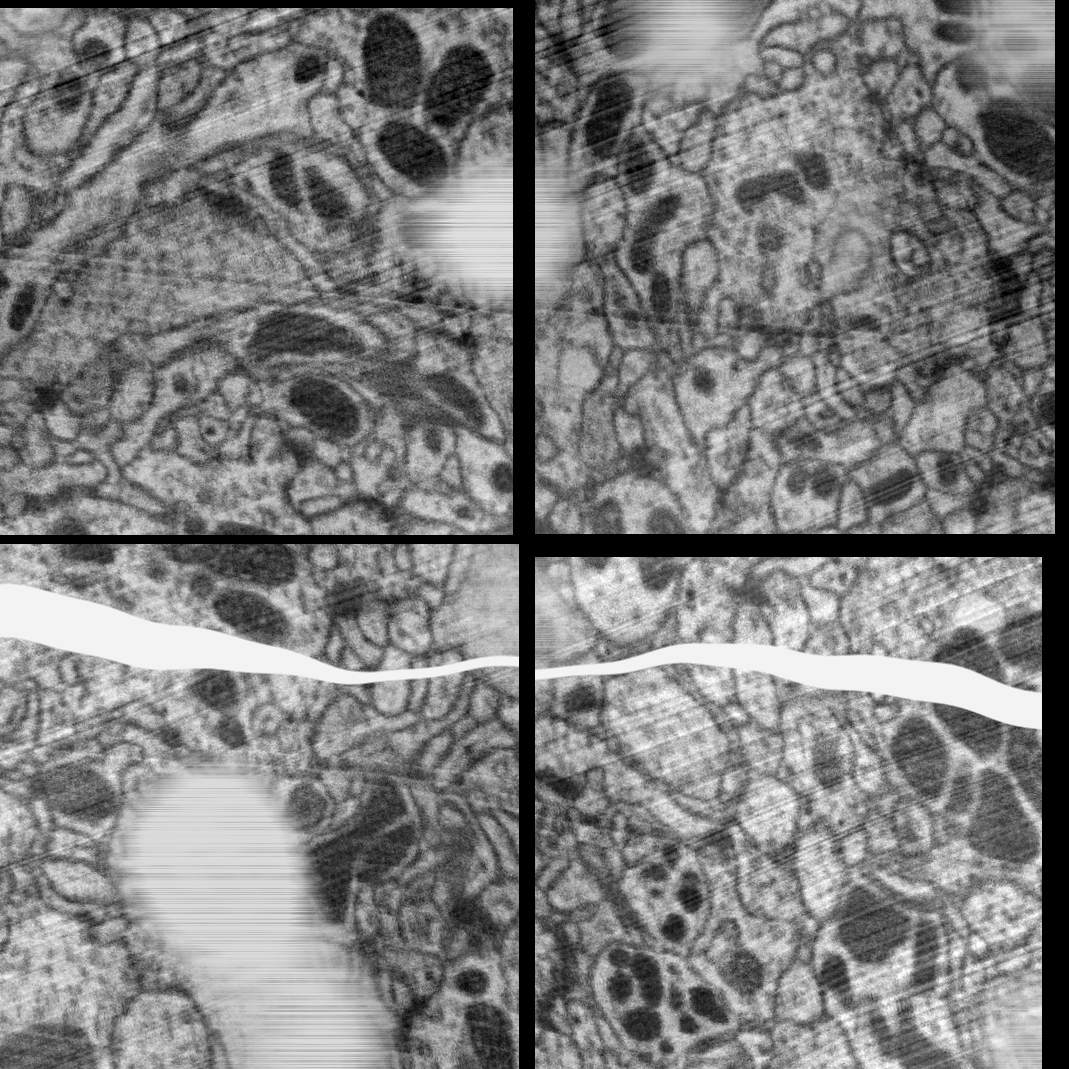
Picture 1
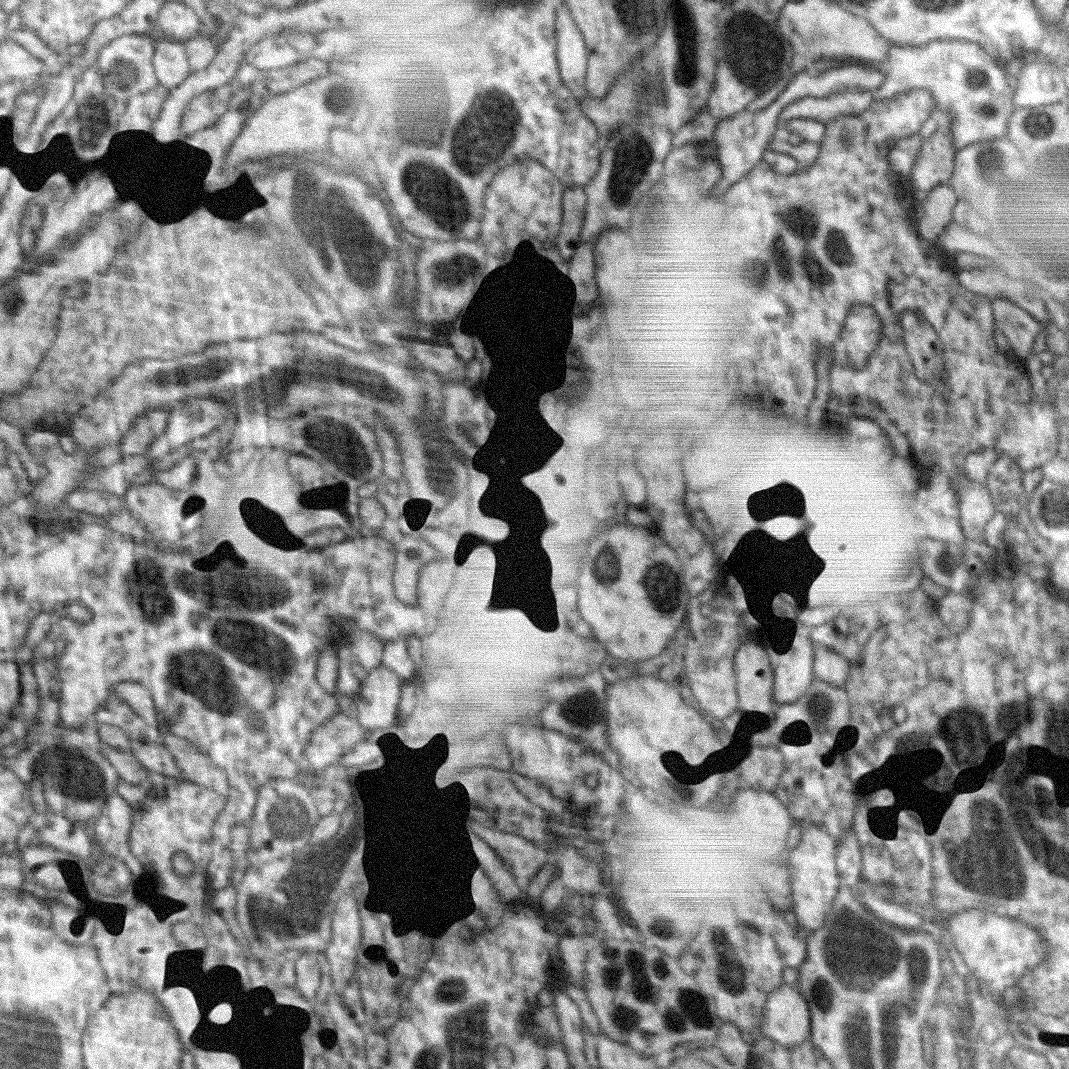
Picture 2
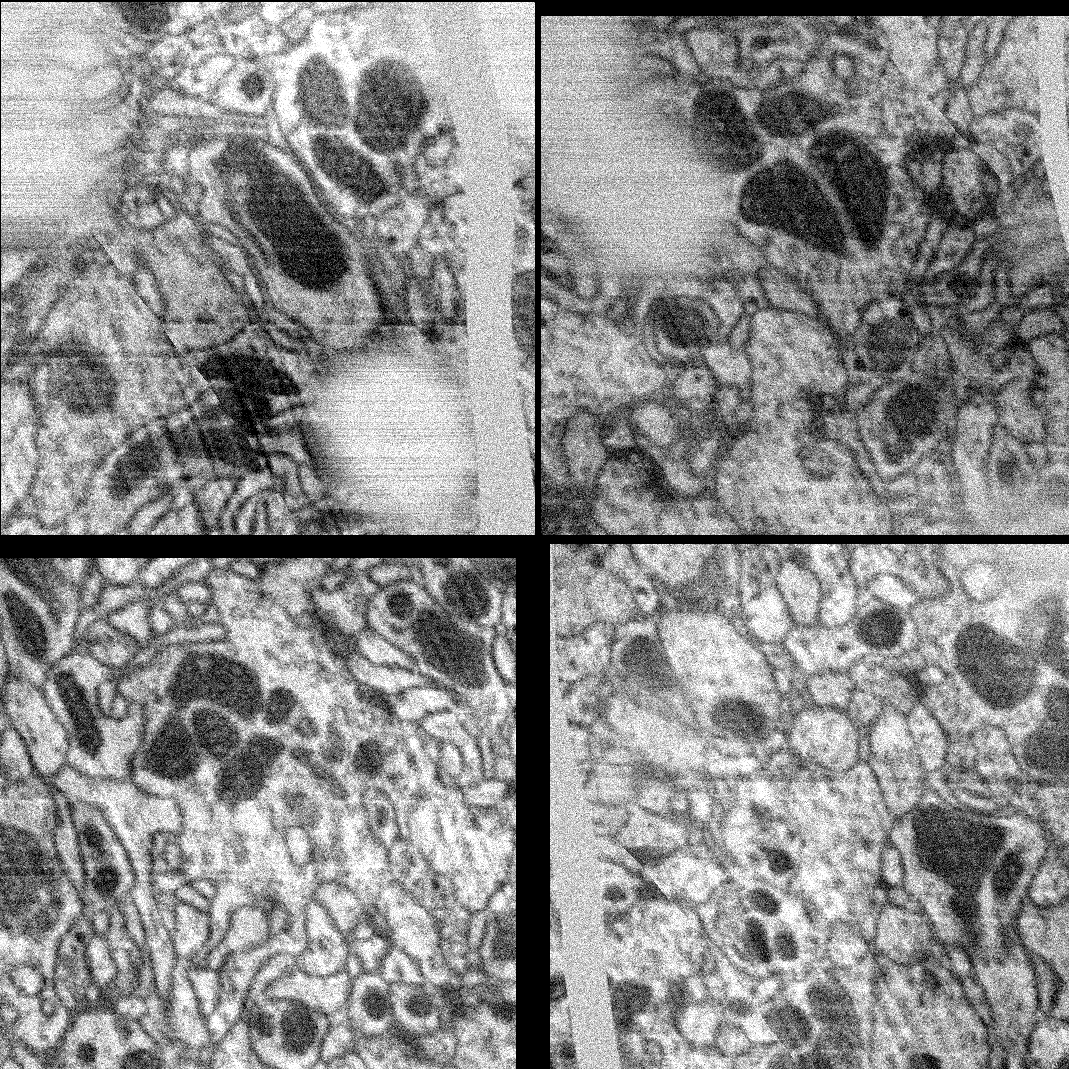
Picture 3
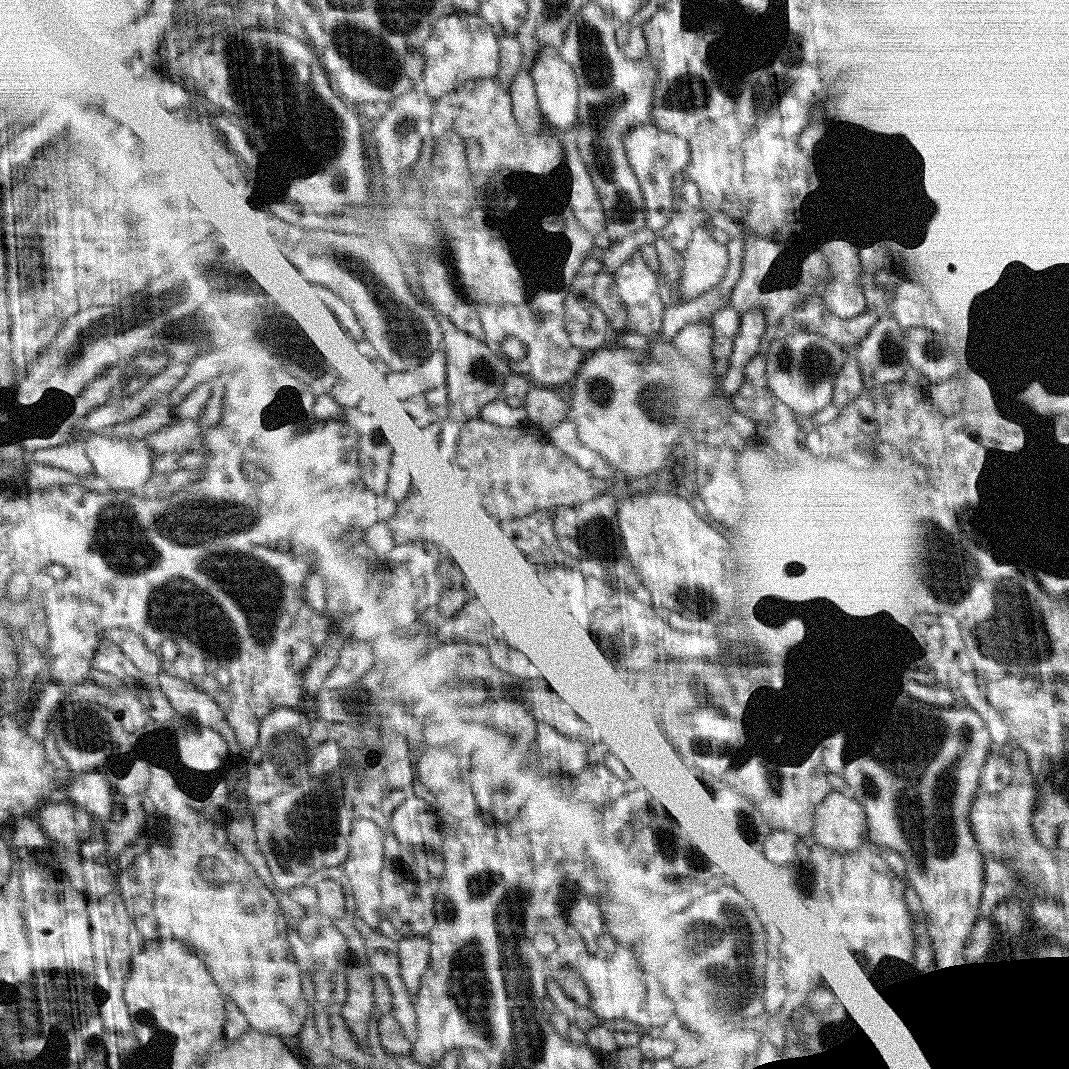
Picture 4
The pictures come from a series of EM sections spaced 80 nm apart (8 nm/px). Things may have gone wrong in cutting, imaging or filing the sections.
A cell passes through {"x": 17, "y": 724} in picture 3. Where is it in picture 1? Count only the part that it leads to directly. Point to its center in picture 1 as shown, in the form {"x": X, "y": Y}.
{"x": 603, "y": 205}

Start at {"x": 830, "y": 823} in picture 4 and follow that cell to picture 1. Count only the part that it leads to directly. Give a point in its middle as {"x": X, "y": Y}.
{"x": 800, "y": 997}

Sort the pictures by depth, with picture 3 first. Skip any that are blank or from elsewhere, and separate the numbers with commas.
3, 4, 2, 1

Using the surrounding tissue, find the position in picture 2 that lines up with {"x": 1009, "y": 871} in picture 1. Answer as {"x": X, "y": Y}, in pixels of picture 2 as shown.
{"x": 1000, "y": 909}

